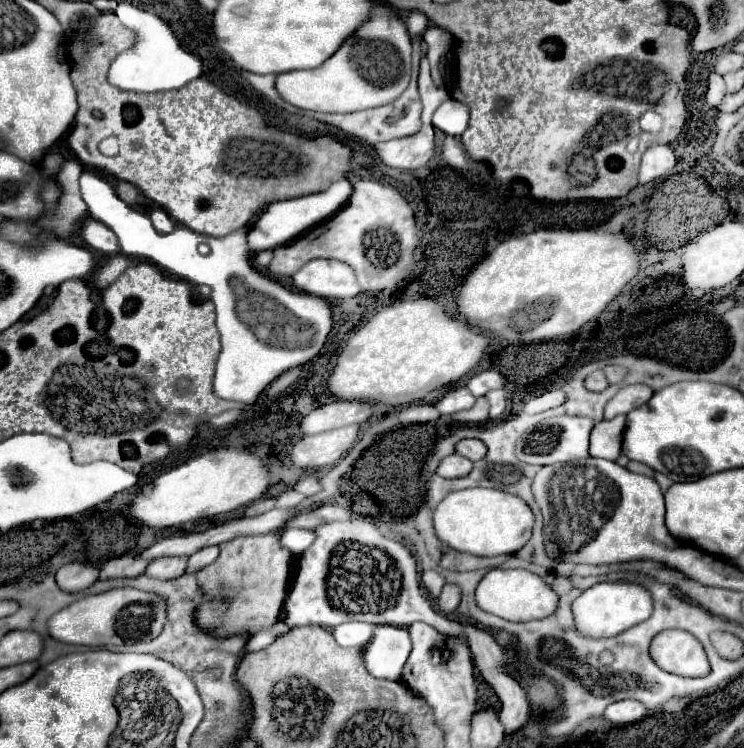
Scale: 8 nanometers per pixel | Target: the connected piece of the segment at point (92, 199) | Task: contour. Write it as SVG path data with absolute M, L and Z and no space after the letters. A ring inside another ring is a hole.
M91 170L81 174L81 196L89 206L89 214L107 224L119 238L125 256L145 258L161 270L189 284L207 284L217 312L217 330L221 334L221 354L213 390L223 400L253 404L259 394L283 372L313 360L333 328L331 302L321 296L287 290L267 274L257 272L251 262L247 244L247 228L239 228L221 238L193 232L177 224L173 232L159 234L147 214L129 208L113 190L113 186ZM207 244L209 254L199 254L197 246Z

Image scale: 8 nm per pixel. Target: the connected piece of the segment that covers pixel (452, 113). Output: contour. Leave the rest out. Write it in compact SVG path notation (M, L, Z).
M447 98L433 114L433 126L451 136L461 136L469 126L469 108L467 104Z

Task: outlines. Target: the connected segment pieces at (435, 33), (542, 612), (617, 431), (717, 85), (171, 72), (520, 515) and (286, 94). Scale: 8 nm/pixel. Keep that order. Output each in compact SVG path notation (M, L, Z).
M431 26L425 30L423 34L423 40L429 44L429 64L431 64L431 76L433 76L433 82L439 86L439 78L441 78L441 62L445 58L445 52L447 52L447 42L451 40L451 34L445 32L443 28L437 28L437 26Z
M495 568L487 572L487 576L477 586L475 598L485 612L497 614L499 618L511 622L529 622L529 620L547 618L557 610L559 604L557 592L549 584L545 584L541 576L529 570L503 570L503 568Z
M615 416L611 420L601 420L599 424L595 424L595 428L591 432L589 454L595 458L617 460L621 454L625 420L627 420L625 416Z
M711 74L709 76L709 90L707 90L707 102L711 106L719 106L723 102L727 94L727 88L725 88L725 80L719 76L719 74Z
M121 2L115 14L123 26L135 30L137 42L133 44L131 50L119 54L111 64L111 84L115 84L121 90L159 92L159 90L177 90L201 76L203 72L201 58L197 58L195 54L187 52L181 46L173 28L163 18L147 10L141 10L129 2Z
M467 488L451 492L433 514L437 536L459 552L475 556L501 556L519 552L533 536L535 516L529 504L509 492L495 488Z
M377 4L373 10L373 18L369 24L361 26L357 34L333 54L325 64L313 70L293 70L277 76L275 88L281 94L283 100L289 104L303 108L303 110L315 110L315 112L357 112L365 108L377 108L393 102L409 84L411 78L411 38L407 32L407 26L403 20L395 14L395 10L387 4Z

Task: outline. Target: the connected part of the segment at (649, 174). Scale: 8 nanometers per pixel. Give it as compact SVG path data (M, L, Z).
M667 146L649 148L643 154L643 162L641 162L641 170L639 170L639 184L647 184L647 182L667 174L675 164L677 164L677 160L675 160L675 154L671 148L667 148Z

